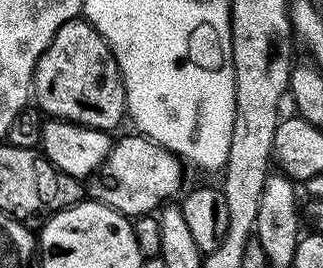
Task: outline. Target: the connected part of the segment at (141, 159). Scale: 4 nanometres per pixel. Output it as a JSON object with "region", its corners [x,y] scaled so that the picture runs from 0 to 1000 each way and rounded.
{"region":[[[433,496],[387,504],[353,530],[322,616],[279,657],[272,728],[291,754],[328,761],[375,802],[424,817],[483,791],[542,731],[567,683],[563,597],[495,534]]]}

